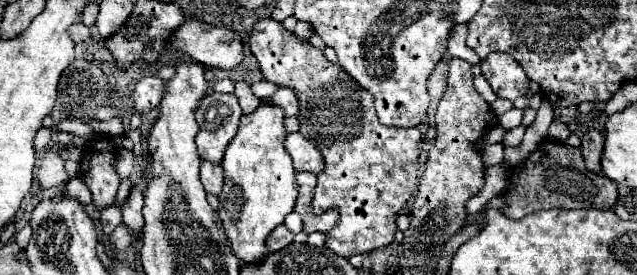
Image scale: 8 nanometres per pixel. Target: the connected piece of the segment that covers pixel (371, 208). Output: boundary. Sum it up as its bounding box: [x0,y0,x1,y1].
[249,18,423,258]

